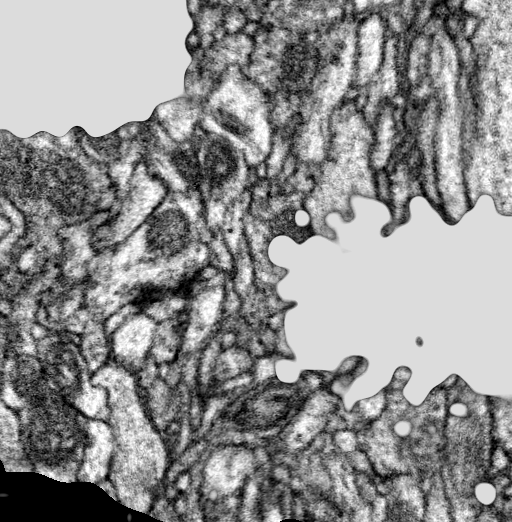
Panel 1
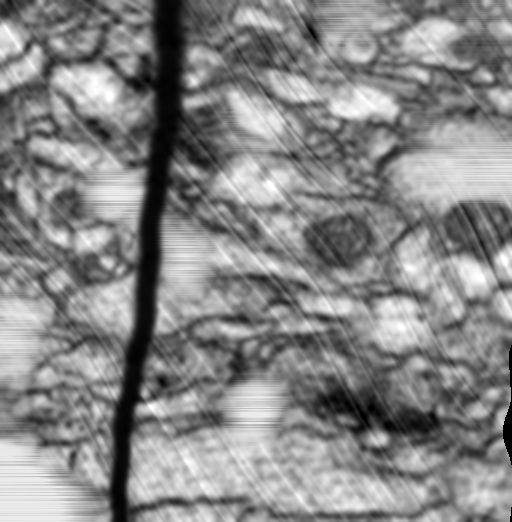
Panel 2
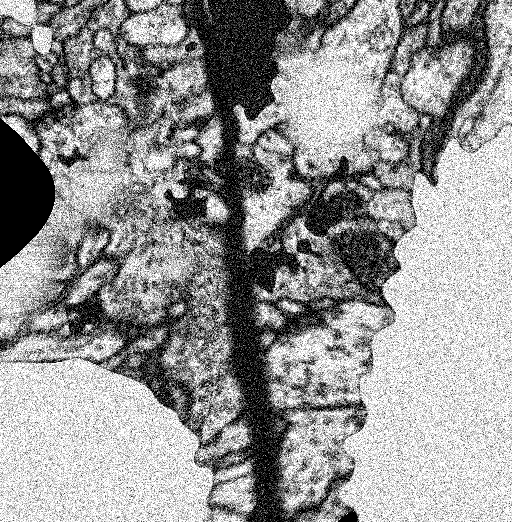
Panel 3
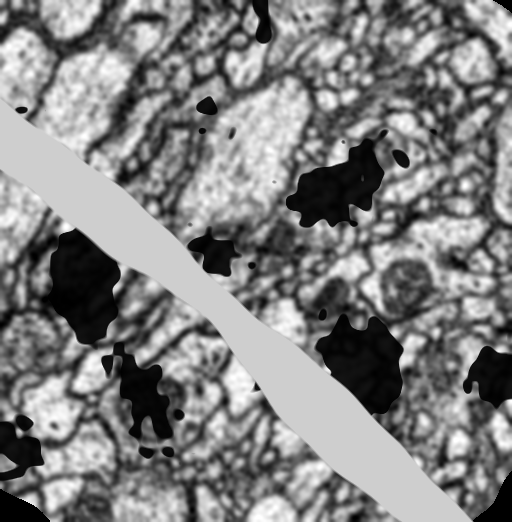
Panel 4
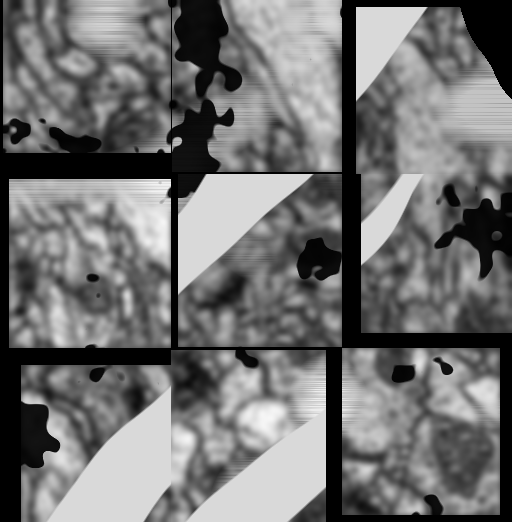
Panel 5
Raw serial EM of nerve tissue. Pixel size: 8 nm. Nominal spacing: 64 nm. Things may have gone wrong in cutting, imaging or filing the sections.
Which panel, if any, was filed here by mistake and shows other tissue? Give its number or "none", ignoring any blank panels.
3

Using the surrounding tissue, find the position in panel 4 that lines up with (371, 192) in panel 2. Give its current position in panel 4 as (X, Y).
(172, 467)

